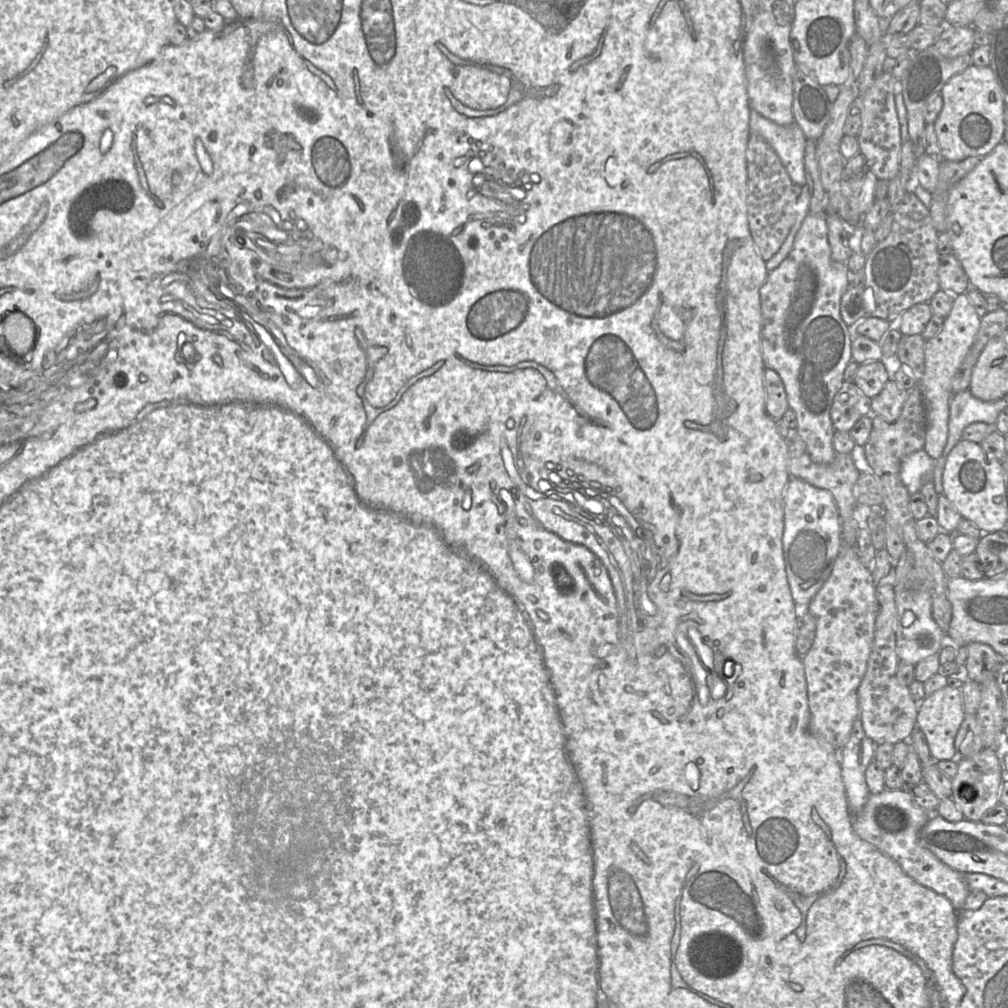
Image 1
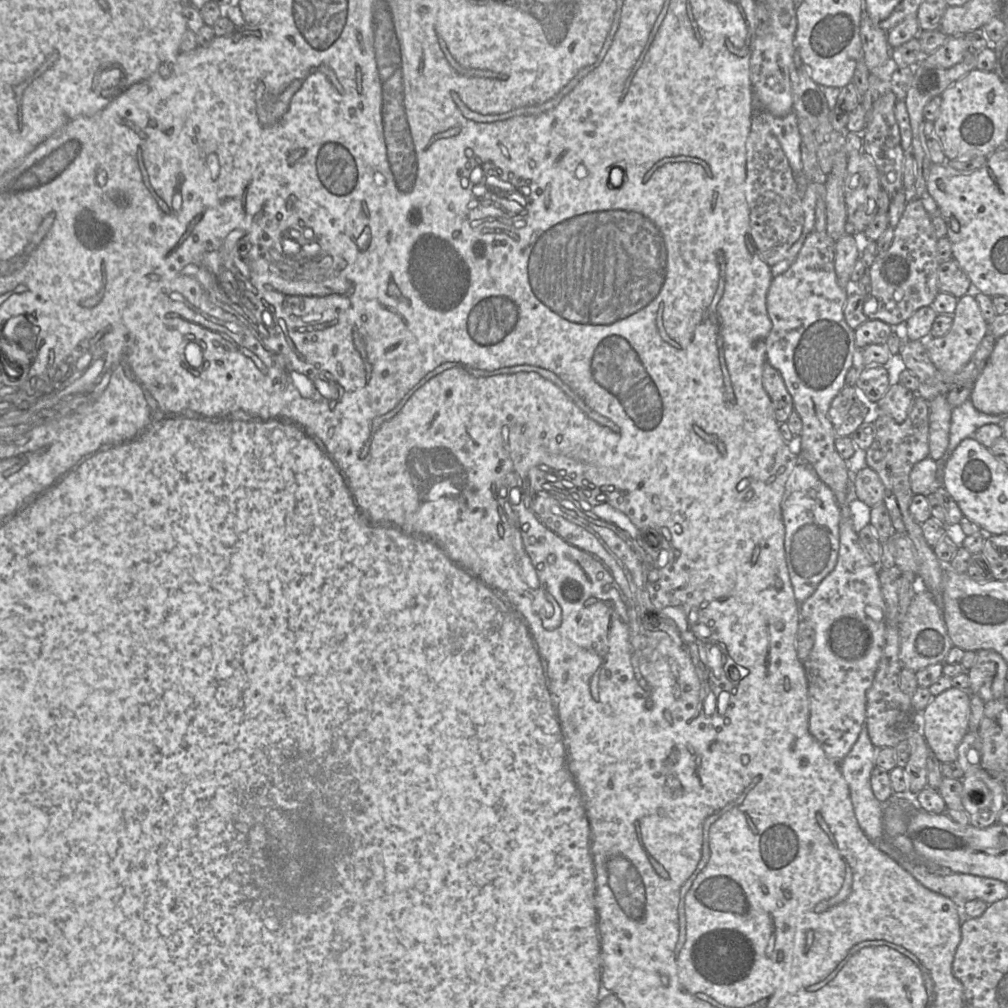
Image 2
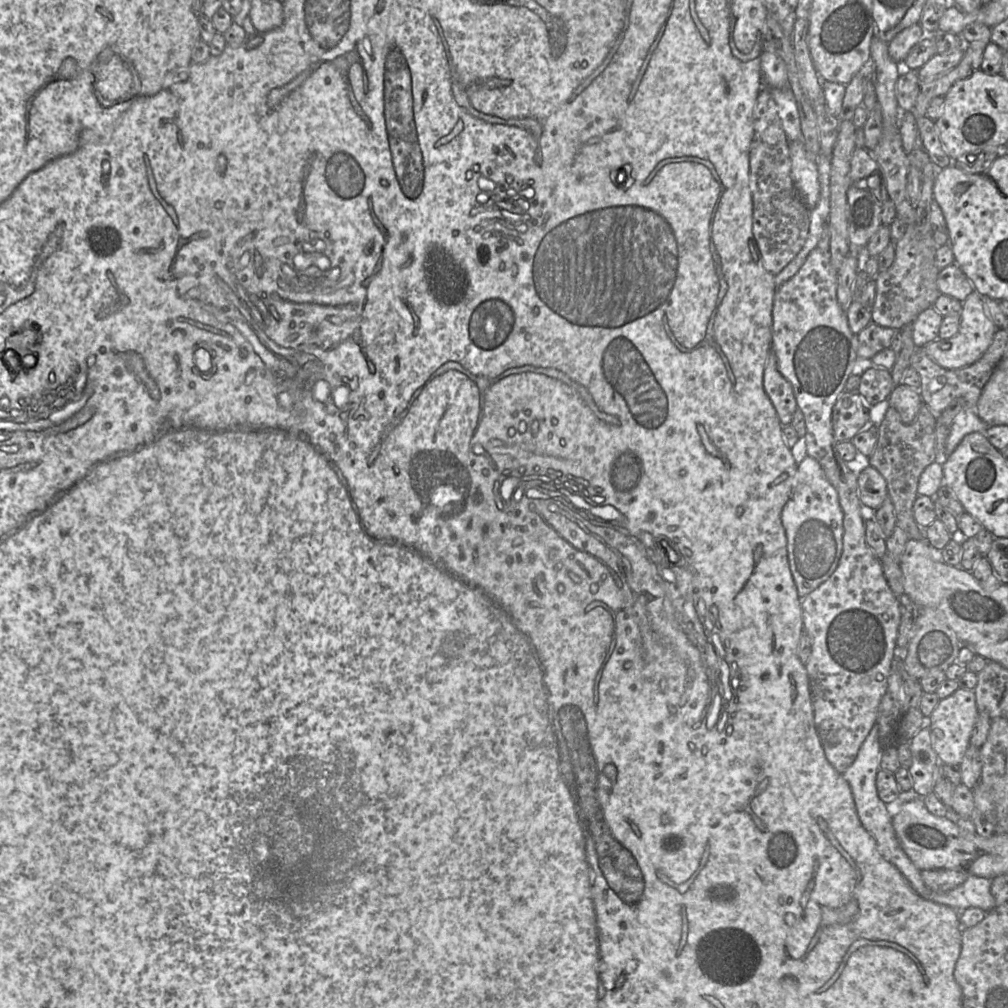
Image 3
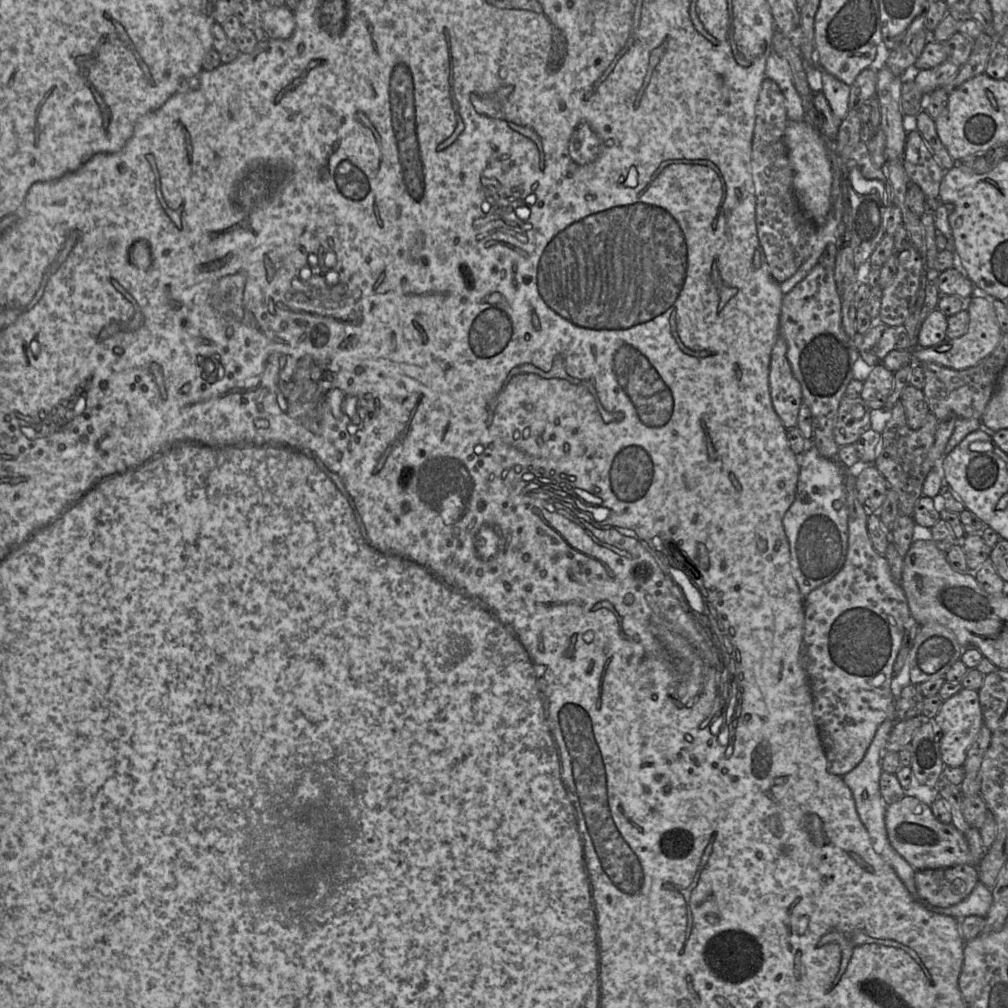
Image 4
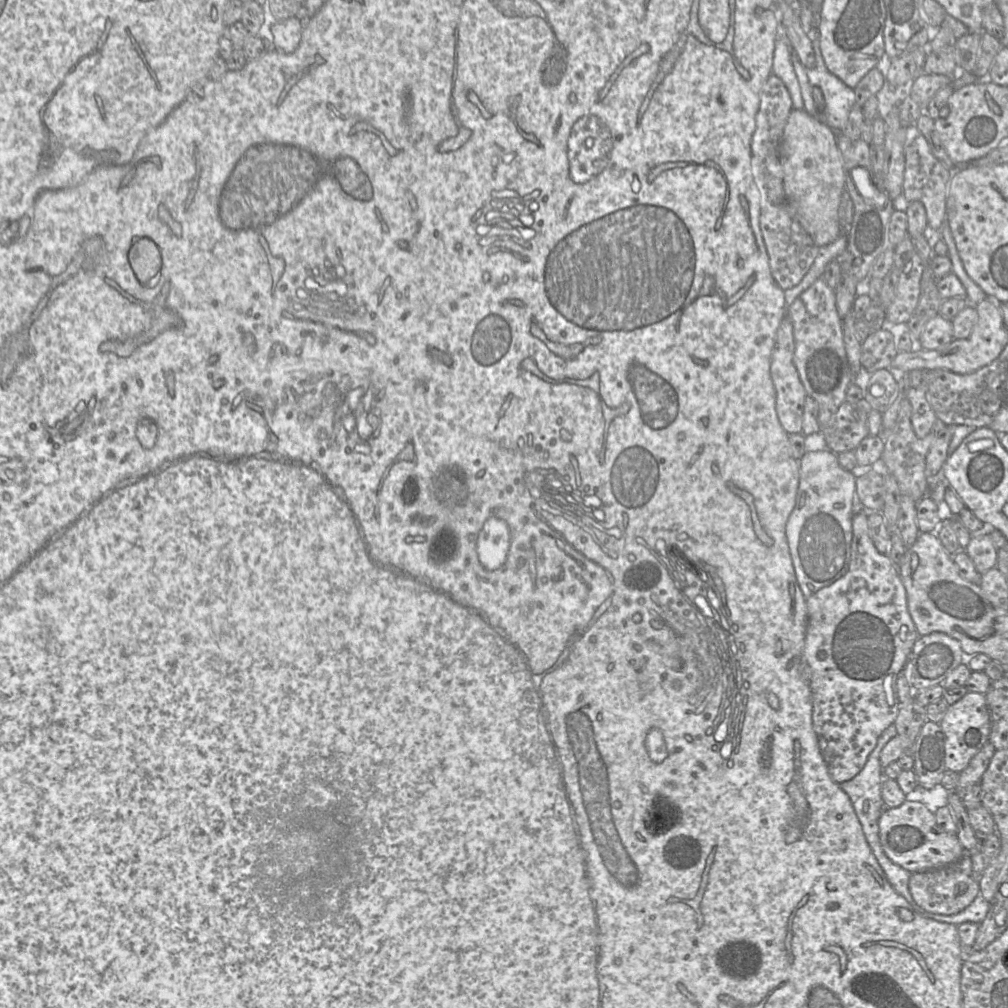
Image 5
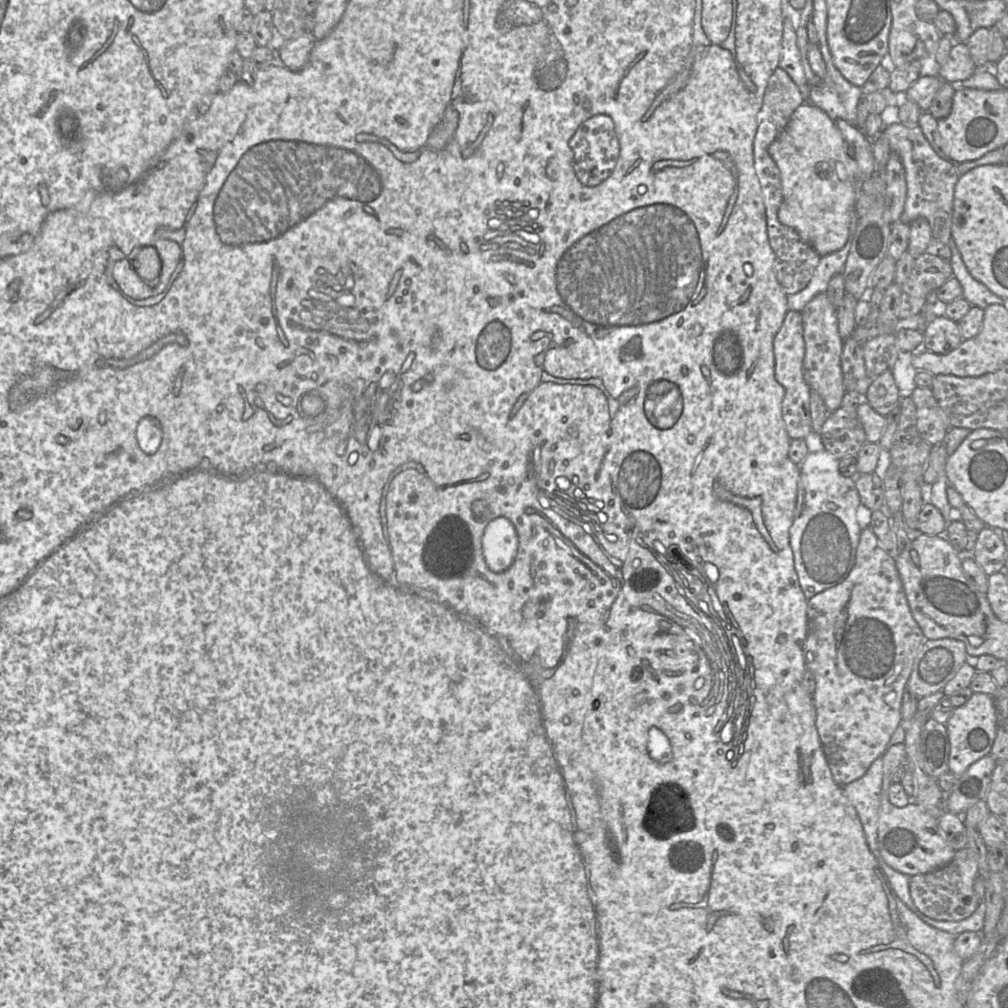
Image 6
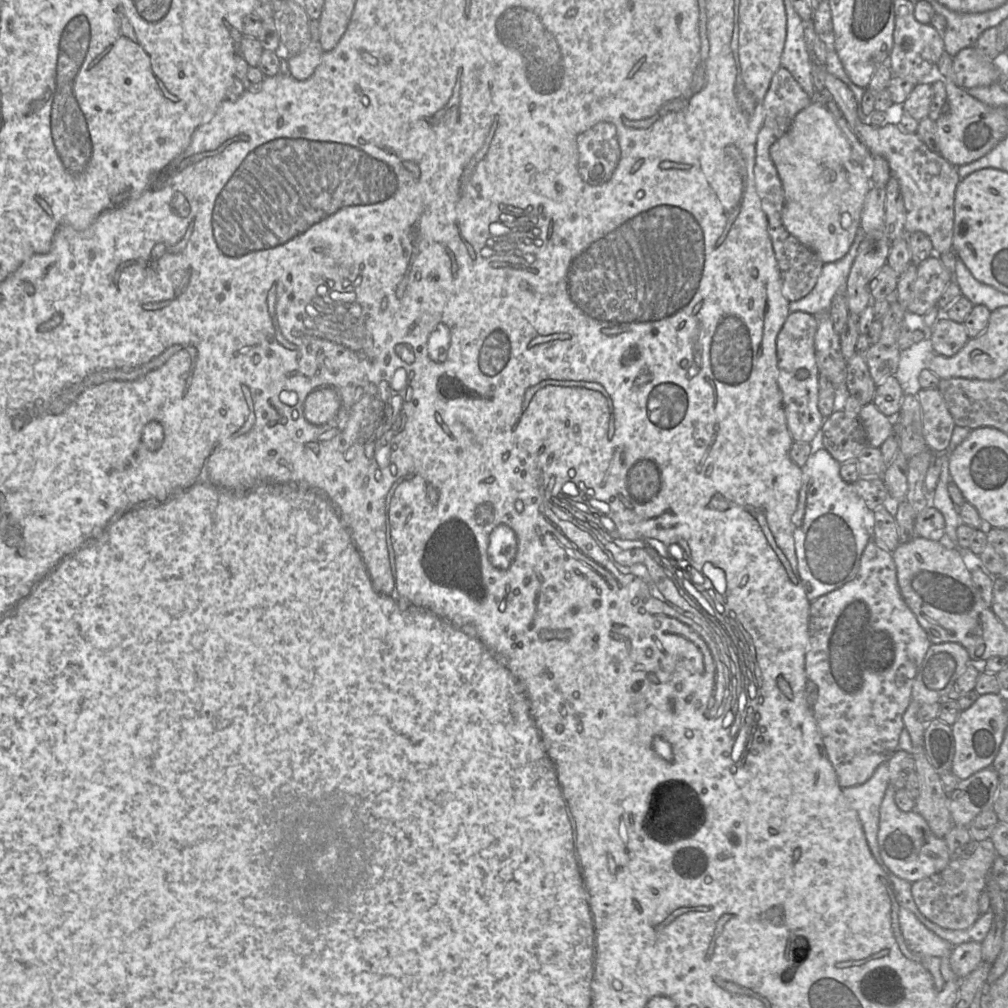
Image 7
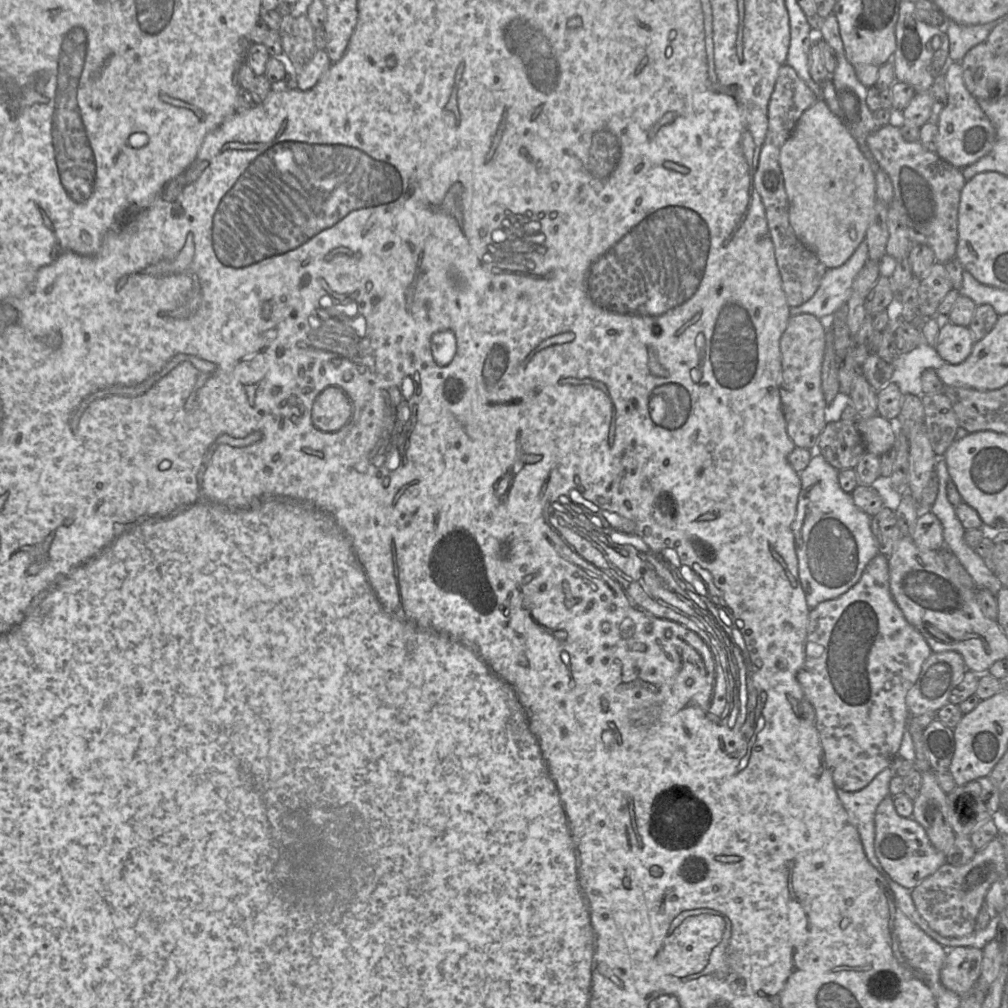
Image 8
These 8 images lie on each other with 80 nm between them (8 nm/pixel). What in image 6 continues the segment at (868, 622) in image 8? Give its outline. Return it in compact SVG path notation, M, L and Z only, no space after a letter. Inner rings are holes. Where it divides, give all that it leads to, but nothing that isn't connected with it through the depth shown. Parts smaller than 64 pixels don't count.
M870 527L862 529L856 551L855 564L849 575L836 586L812 597L807 602L806 608L805 665L814 676L816 682L816 692L812 697L817 719L816 725L818 727L819 741L821 741L824 758L826 759L833 780L839 786L844 786L861 778L867 772L873 761L878 757L882 757L888 748L894 731L902 722L901 706L903 694L907 689L907 683L913 668L914 660L925 640L926 638L910 610L904 587L896 567L895 558L882 547Z

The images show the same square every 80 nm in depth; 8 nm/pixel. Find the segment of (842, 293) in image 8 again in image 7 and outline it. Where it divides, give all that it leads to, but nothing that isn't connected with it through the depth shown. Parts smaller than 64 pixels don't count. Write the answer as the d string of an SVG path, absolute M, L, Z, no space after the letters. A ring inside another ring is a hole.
M860 226L846 255L837 261L823 265L821 274L813 290L805 297L789 302L790 312L803 311L810 314L829 313L833 297L847 283L851 266L864 234Z

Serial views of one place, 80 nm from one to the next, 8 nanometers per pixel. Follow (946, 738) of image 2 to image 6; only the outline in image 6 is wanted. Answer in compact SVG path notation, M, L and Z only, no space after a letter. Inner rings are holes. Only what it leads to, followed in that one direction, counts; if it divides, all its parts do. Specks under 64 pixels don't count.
M974 692L965 704L954 709L946 728L950 742L949 770L960 776L970 765L991 752L997 733L997 711L993 695Z

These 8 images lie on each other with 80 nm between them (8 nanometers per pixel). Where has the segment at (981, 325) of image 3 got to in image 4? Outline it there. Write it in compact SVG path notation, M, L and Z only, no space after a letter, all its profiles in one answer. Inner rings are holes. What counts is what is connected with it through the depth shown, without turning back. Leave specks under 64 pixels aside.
M976 293L967 300L966 310L970 319L967 333L955 339L946 338L942 343L951 346L947 351L935 350L935 346L913 348L913 363L930 362L955 370L963 370L977 365L989 356L997 347L1003 333L999 327L990 298L982 293Z

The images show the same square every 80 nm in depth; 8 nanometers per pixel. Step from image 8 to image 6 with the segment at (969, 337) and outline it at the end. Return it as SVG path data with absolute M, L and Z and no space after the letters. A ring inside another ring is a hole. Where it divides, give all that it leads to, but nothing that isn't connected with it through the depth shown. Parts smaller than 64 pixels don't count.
M943 314L929 322L923 334L925 349L936 354L948 354L963 342L958 323Z

